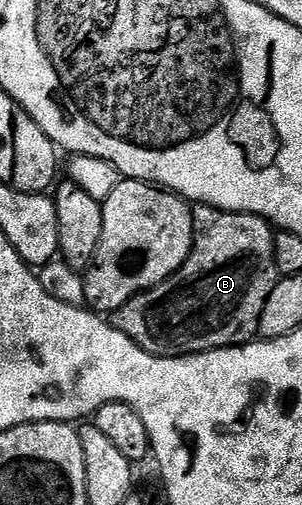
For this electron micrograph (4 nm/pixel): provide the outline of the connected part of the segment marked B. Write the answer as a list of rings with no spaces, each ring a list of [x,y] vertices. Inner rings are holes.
[[[201,204],[195,205],[193,211],[194,243],[188,260],[184,260],[181,268],[168,276],[168,280],[143,294],[132,296],[128,304],[112,315],[112,324],[117,330],[157,358],[186,358],[190,354],[226,350],[229,346],[245,346],[247,342],[255,341],[259,337],[264,304],[268,304],[268,296],[272,296],[272,288],[276,288],[280,277],[274,247],[276,230],[266,219]]]

